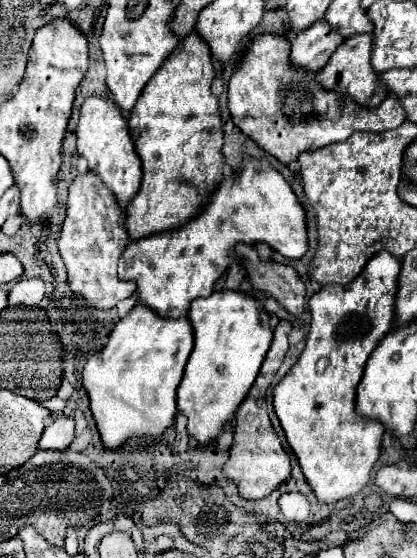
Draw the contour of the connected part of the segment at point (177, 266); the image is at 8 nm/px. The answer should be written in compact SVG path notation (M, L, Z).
M244 157L242 171L234 175L230 181L224 179L218 185L218 189L212 195L212 201L204 207L204 211L198 217L194 217L194 221L160 235L150 235L150 237L132 241L120 257L118 275L122 281L134 281L138 285L136 293L142 305L150 307L160 317L178 319L188 313L188 305L192 299L212 295L214 283L220 279L226 267L232 261L236 261L236 253L234 253L236 243L252 245L256 241L264 241L284 257L292 257L292 259L302 257L308 249L304 219L306 219L306 213L300 201L296 199L294 191L286 183L286 179L266 159L258 161L258 159Z

